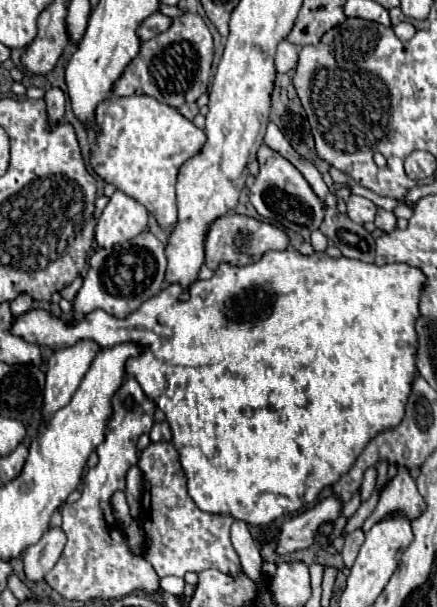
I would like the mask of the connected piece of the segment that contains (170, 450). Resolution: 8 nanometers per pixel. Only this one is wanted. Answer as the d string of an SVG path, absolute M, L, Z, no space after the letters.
M151 443L141 451L137 467L141 469L145 495L145 549L143 557L153 565L159 577L183 577L189 571L201 573L205 569L219 569L225 573L239 571L239 557L229 541L229 527L233 517L201 511L187 493L187 479L173 443Z

